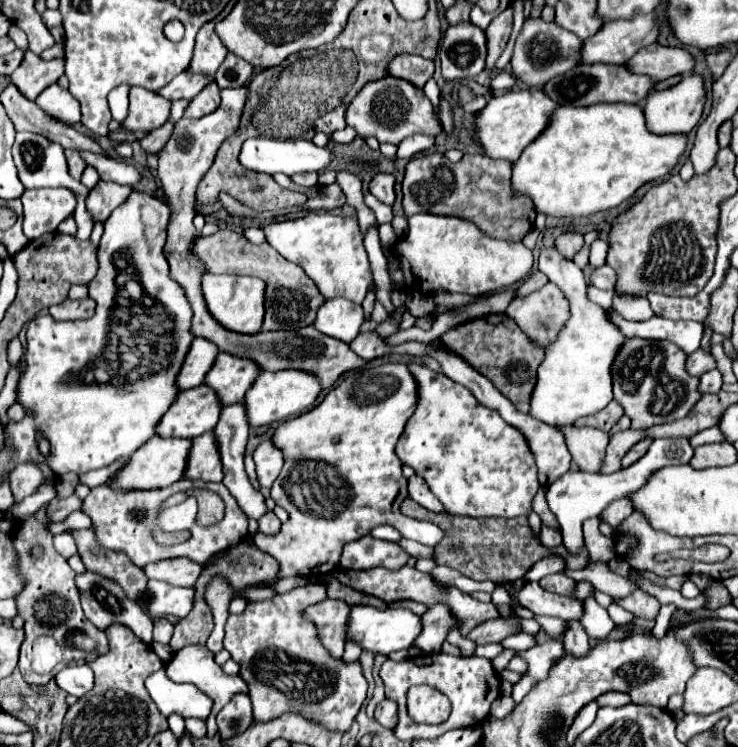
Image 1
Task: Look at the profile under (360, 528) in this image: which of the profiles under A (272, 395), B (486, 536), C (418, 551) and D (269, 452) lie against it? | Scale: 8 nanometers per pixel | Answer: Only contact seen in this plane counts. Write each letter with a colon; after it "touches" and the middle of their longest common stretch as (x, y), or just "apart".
A: touches (297, 414)
B: touches (422, 519)
C: touches (417, 541)
D: touches (282, 460)

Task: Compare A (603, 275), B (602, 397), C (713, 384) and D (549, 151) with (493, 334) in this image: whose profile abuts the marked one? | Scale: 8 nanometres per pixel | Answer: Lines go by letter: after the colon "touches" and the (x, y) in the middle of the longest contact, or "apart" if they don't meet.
A: apart
B: touches (536, 380)
C: apart
D: apart

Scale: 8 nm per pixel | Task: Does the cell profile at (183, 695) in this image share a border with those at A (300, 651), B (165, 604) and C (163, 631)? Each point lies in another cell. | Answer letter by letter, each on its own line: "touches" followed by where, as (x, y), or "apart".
A: apart
B: apart
C: apart

